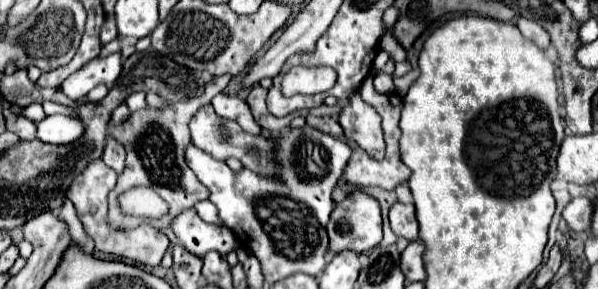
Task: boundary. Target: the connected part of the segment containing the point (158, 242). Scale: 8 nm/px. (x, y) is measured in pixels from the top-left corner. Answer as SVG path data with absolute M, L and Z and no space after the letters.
M93 161L91 165L87 165L87 169L75 177L75 181L71 183L67 197L69 201L75 205L77 209L77 217L83 223L87 235L95 241L95 251L103 253L103 255L113 255L123 259L125 263L141 263L147 267L155 267L161 263L167 247L169 247L169 239L165 233L157 231L155 227L143 223L135 229L125 229L125 231L113 231L109 221L107 221L107 195L109 191L113 191L117 181L117 175L103 165L103 161Z

